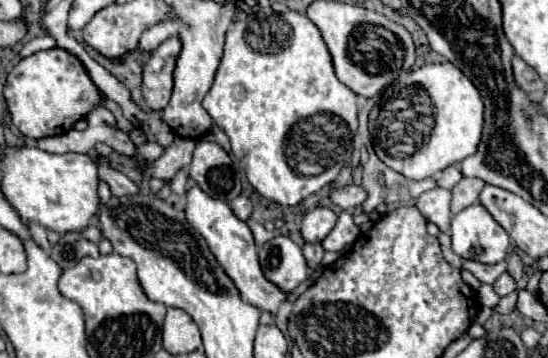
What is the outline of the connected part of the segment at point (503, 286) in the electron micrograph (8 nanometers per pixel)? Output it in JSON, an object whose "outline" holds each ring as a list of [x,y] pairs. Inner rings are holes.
{"outline":[[[503,273],[495,283],[493,283],[493,287],[495,287],[495,291],[497,291],[497,295],[509,295],[509,293],[513,293],[515,289],[517,289],[517,283],[515,283],[515,279],[509,275],[509,273]]]}

